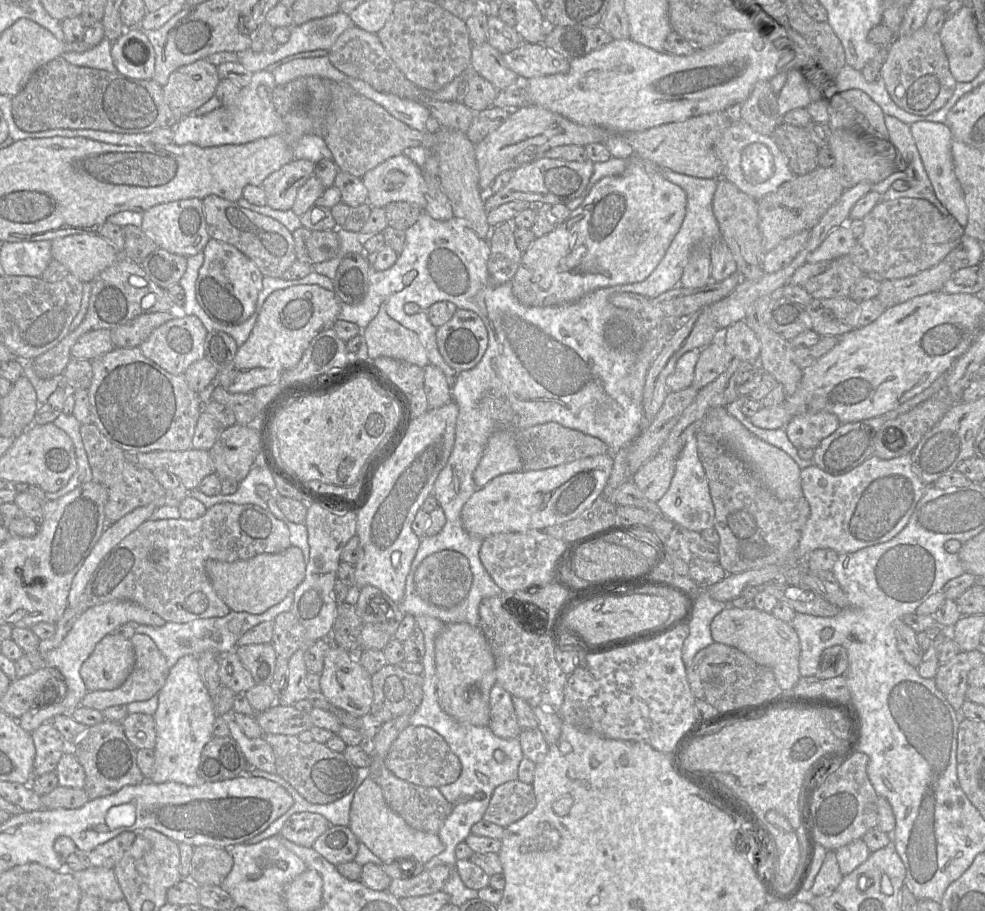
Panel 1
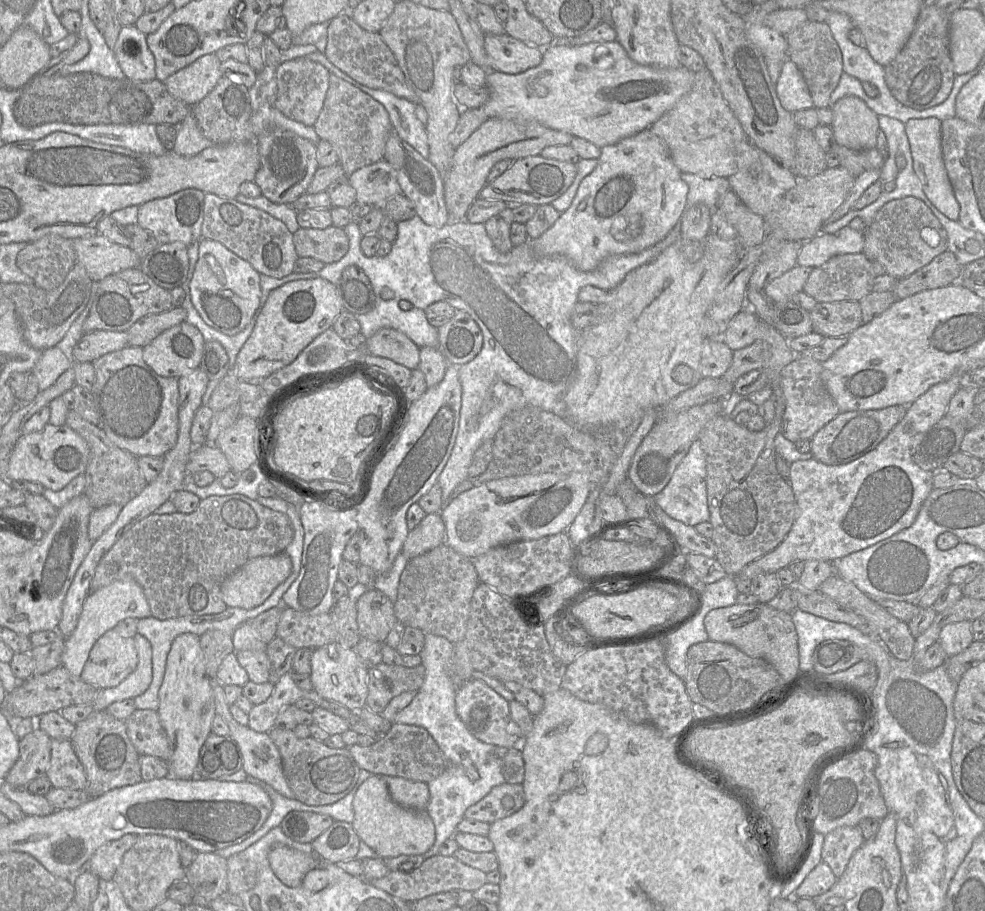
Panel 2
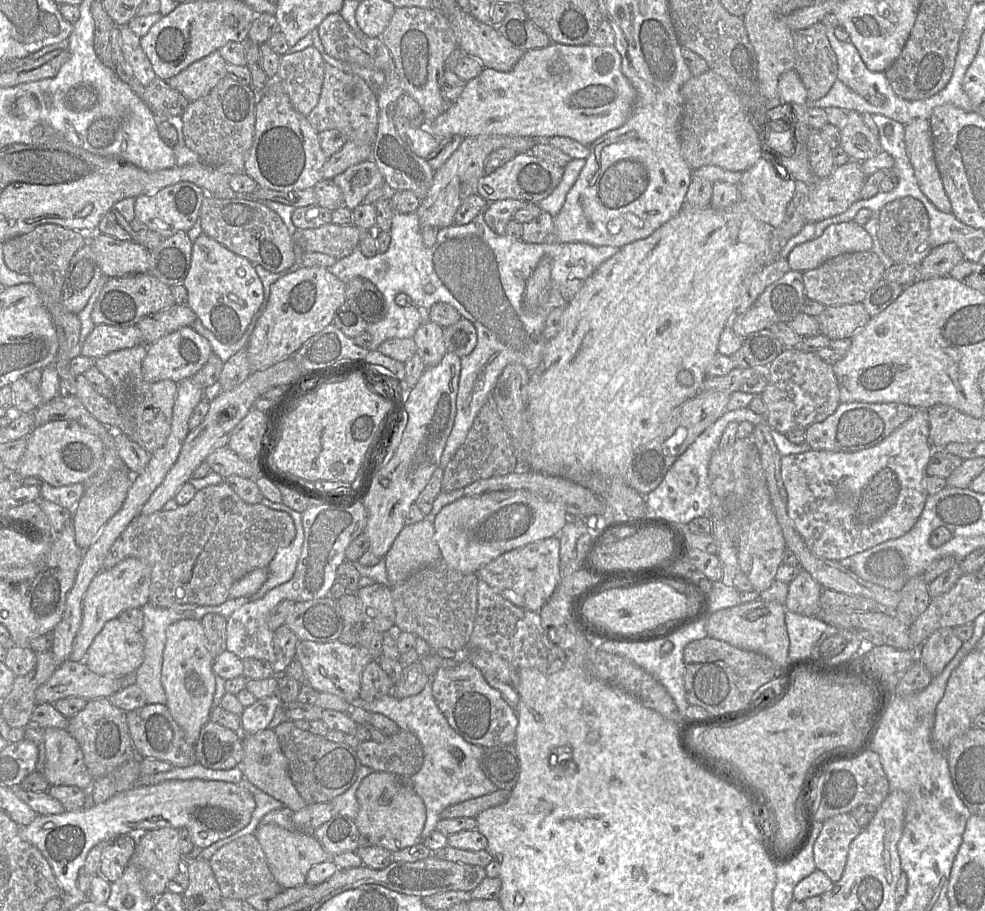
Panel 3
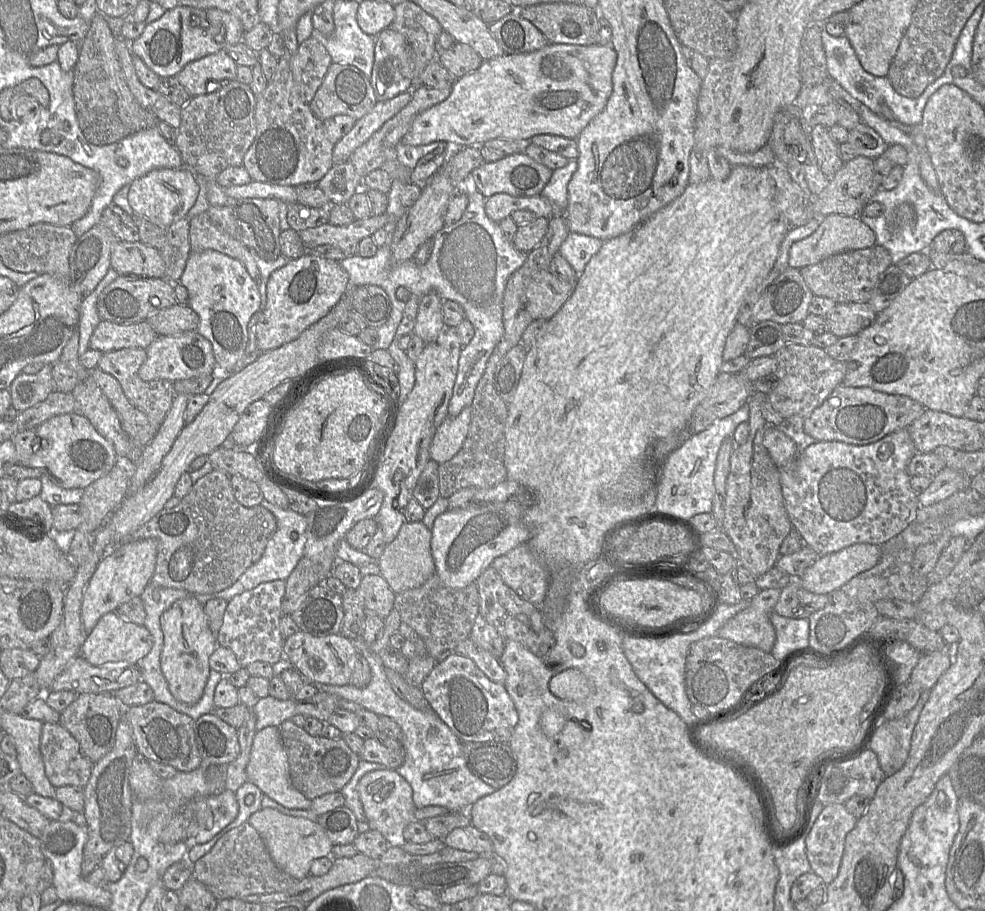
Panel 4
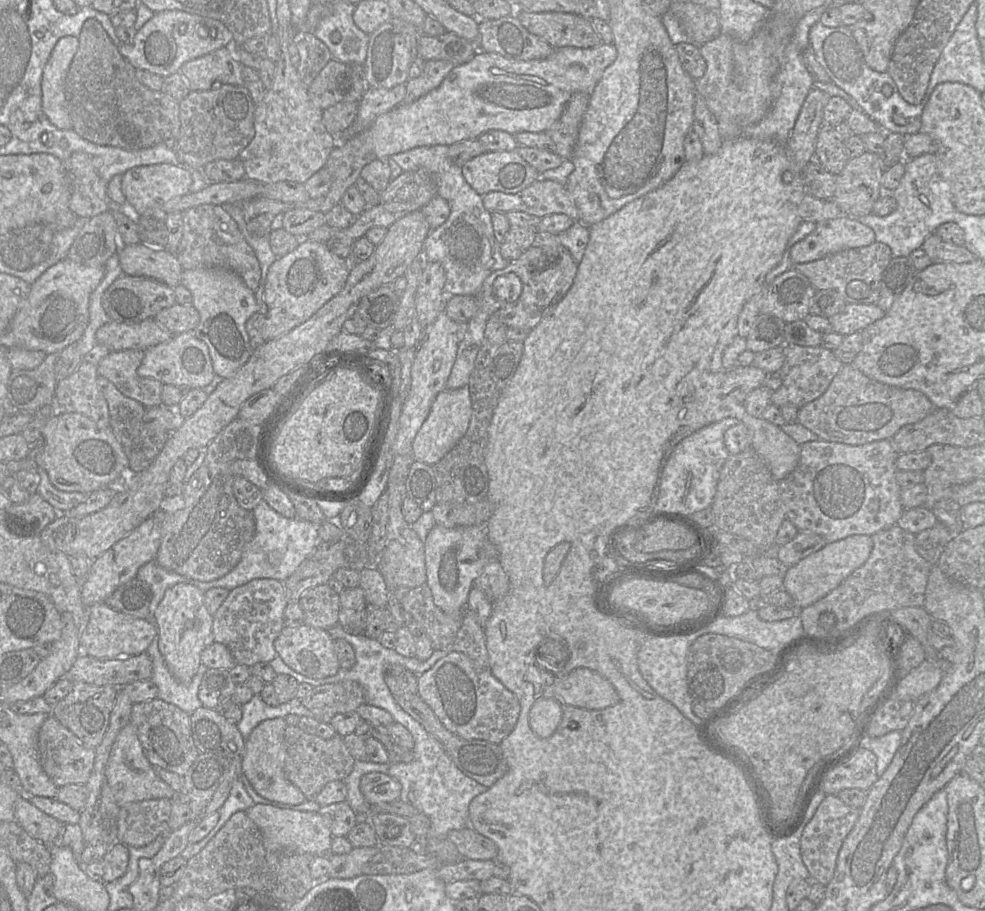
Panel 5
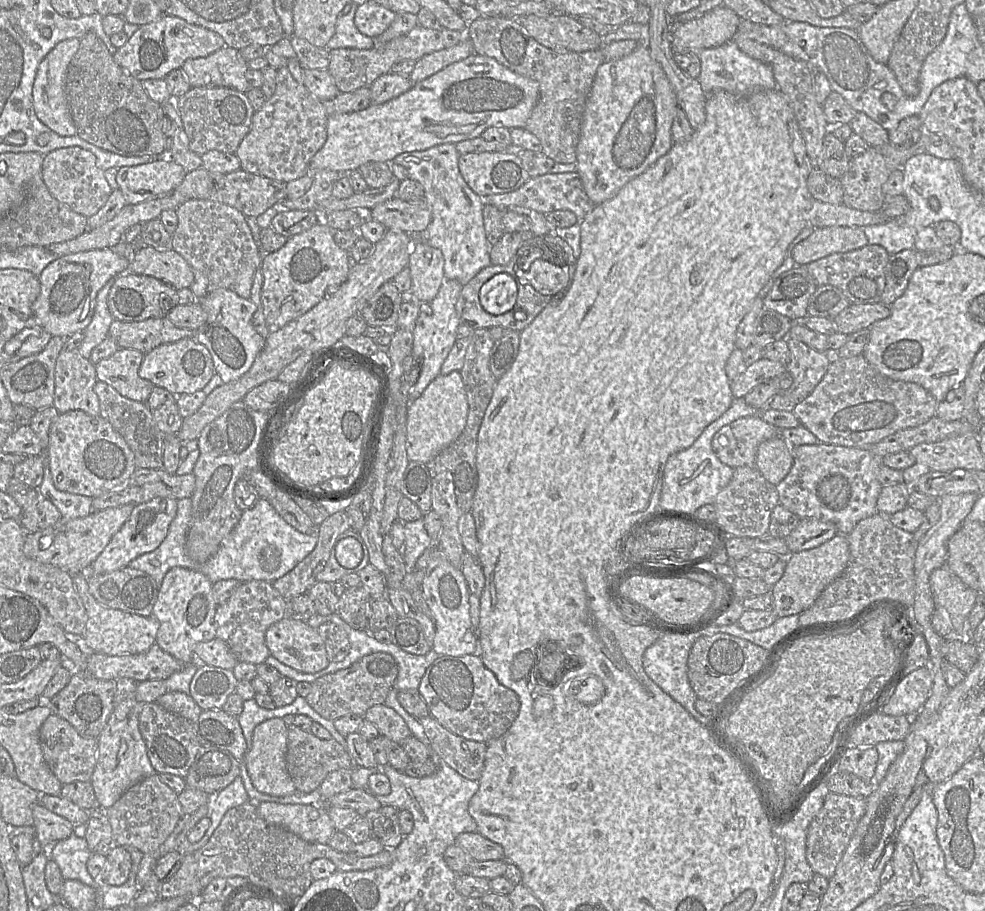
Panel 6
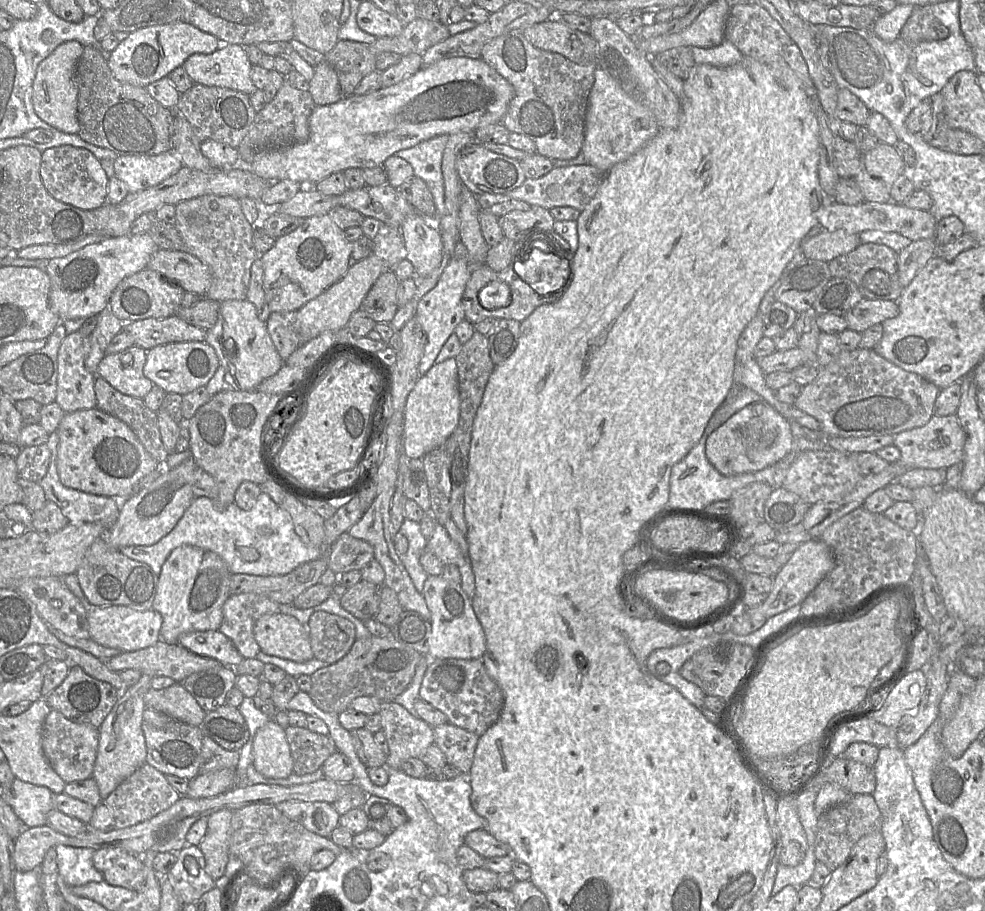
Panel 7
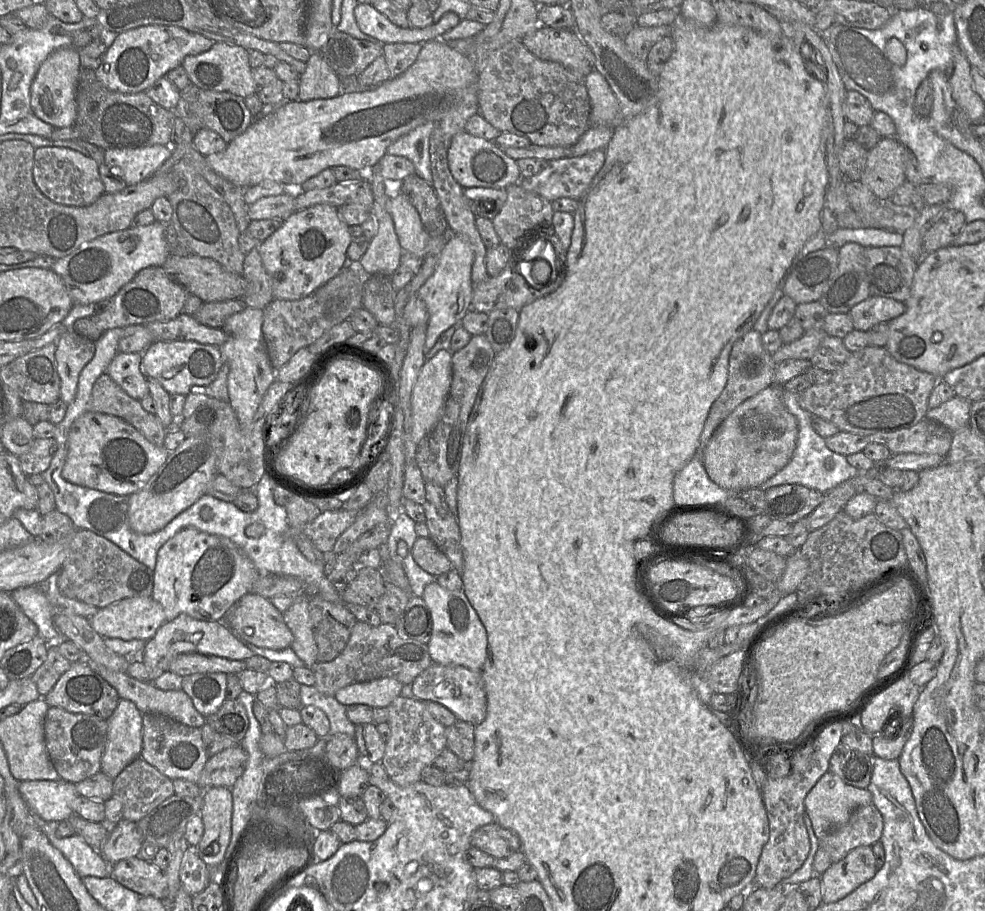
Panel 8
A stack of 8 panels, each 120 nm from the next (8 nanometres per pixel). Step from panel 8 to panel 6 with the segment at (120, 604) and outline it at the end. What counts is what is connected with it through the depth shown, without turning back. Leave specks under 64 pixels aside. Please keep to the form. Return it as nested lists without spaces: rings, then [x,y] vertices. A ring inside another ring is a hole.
[[[87,571],[72,576],[74,586],[87,614],[87,623],[81,636],[91,651],[109,656],[138,654],[148,650],[156,643],[159,623],[153,616],[144,617],[105,607],[99,604],[89,592]]]

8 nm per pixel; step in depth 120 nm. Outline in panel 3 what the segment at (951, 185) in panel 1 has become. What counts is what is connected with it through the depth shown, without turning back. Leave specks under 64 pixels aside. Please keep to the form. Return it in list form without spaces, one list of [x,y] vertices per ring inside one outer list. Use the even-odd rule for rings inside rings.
[[[917,118],[905,125],[905,144],[920,190],[938,210],[952,213],[951,202],[935,162],[928,119]]]

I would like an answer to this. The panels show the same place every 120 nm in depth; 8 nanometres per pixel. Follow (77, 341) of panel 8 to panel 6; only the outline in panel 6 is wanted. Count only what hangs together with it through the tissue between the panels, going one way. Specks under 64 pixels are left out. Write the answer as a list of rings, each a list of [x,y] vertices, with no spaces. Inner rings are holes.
[[[62,349],[56,360],[53,406],[59,414],[80,410],[91,416],[100,415],[99,398],[94,390],[97,382],[95,364],[84,358],[79,349]]]

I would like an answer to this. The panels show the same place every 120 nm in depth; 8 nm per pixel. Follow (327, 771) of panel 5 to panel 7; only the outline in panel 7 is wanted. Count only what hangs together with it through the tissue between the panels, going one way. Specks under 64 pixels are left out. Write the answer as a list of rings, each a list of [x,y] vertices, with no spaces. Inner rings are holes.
[[[290,725],[285,731],[293,758],[293,773],[297,775],[315,772],[329,756],[338,751],[330,735],[324,736],[308,728]]]

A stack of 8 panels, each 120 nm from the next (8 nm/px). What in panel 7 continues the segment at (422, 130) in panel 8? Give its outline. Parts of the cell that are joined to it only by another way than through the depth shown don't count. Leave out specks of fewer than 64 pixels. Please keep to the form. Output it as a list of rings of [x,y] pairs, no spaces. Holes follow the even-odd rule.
[[[439,135],[394,155],[407,161],[414,175],[421,178],[431,192],[436,207],[435,217],[424,217],[425,222],[439,231],[439,219],[444,214],[445,189],[442,175],[442,158],[449,135]]]

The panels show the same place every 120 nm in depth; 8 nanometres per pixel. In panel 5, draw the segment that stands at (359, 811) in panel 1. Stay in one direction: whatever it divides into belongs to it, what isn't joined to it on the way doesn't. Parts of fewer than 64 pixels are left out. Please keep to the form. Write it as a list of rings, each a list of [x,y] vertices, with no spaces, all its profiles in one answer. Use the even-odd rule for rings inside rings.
[[[369,772],[363,775],[360,781],[360,790],[371,805],[398,800],[401,788],[399,781],[380,772]]]

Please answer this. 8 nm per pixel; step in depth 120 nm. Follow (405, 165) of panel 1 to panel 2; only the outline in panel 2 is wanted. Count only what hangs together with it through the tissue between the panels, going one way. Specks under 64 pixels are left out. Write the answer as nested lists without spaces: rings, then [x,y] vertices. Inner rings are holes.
[[[385,160],[356,170],[348,182],[356,191],[358,204],[381,208],[387,199],[401,193],[397,173]]]

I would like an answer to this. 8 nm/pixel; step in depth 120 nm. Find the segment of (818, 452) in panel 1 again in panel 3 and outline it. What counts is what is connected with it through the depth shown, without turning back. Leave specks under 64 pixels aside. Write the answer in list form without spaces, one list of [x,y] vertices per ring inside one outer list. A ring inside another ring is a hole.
[[[840,402],[835,412],[822,422],[813,423],[805,429],[805,441],[811,450],[831,452],[858,452],[871,448],[888,437],[917,408],[902,403]]]

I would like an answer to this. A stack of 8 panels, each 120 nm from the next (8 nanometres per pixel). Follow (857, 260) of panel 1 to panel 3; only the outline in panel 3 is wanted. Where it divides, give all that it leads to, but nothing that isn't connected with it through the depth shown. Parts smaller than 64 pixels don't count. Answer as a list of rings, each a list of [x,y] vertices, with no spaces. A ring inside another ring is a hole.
[[[907,196],[886,204],[880,211],[877,237],[885,254],[894,264],[920,265],[932,250],[929,217],[925,206]]]

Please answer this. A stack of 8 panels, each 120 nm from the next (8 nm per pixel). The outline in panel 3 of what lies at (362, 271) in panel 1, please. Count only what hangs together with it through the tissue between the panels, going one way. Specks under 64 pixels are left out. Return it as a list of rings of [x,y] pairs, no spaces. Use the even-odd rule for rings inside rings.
[[[359,276],[345,284],[345,307],[366,323],[379,322],[386,314],[386,304],[381,292],[370,280]]]

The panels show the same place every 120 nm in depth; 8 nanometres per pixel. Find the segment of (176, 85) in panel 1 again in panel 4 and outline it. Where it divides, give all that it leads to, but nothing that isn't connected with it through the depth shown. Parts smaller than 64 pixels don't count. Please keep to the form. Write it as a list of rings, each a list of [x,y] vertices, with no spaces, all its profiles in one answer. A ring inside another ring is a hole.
[[[221,49],[185,65],[177,79],[189,95],[195,97],[218,89],[220,81],[236,80],[237,67],[228,53]]]

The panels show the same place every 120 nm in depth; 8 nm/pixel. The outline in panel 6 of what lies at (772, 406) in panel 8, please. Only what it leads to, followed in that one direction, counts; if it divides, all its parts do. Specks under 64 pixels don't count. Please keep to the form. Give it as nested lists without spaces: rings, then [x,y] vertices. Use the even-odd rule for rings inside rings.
[[[758,413],[753,416],[739,418],[719,429],[713,436],[712,448],[720,461],[727,466],[732,468],[755,466],[759,445],[762,442],[777,436],[779,432],[780,429],[763,420],[761,413]]]

